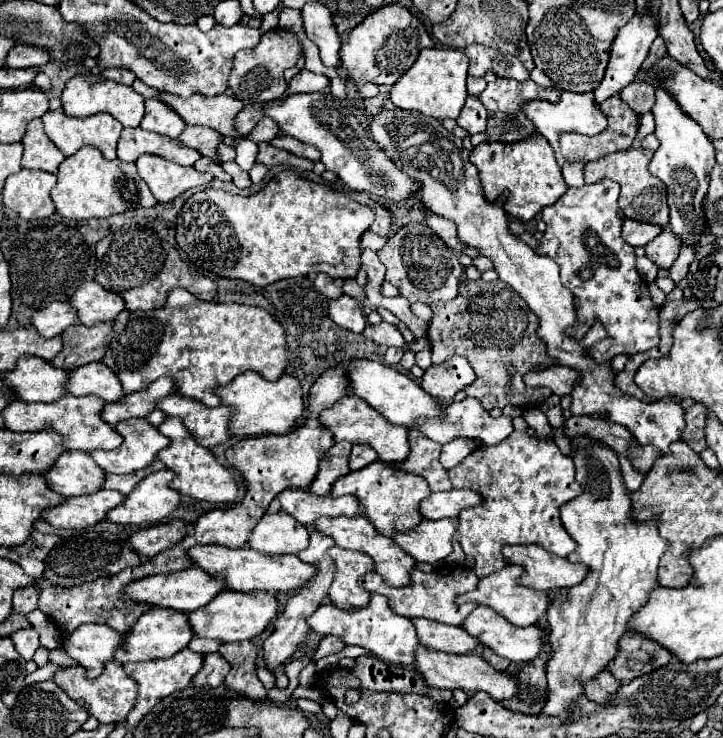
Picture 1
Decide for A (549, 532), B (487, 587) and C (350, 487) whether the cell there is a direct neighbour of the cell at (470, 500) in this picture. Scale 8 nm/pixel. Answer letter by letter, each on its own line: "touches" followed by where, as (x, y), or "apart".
A: touches (471, 490)
B: apart
C: touches (420, 504)

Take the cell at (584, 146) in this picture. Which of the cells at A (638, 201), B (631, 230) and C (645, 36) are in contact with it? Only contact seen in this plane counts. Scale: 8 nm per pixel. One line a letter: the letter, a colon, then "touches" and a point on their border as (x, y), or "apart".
A: touches (608, 154)
B: apart
C: touches (609, 97)

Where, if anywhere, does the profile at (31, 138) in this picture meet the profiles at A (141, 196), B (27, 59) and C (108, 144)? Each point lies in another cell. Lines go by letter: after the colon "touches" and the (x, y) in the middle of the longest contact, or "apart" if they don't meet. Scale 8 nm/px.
A: touches (59, 165)
B: apart
C: touches (51, 139)

